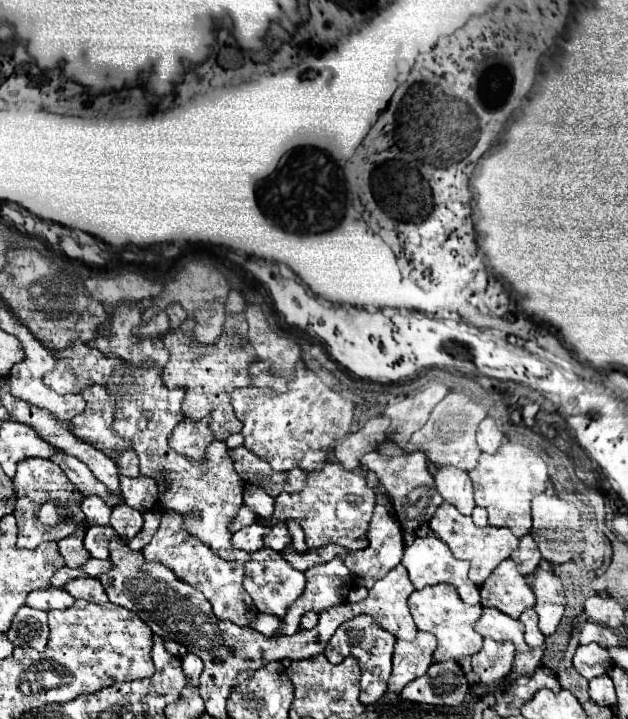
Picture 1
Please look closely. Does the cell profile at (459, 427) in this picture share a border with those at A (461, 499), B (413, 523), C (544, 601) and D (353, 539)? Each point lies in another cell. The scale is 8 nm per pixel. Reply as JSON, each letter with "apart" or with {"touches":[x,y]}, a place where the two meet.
{"A":{"touches":[457,466]},"B":{"touches":[420,451]},"C":"apart","D":"apart"}

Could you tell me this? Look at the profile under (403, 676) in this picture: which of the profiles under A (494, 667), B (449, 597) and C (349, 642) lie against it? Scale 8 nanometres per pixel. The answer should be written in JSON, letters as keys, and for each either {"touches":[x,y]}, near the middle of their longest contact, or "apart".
{"A":"apart","B":{"touches":[434,637]},"C":{"touches":[391,665]}}

